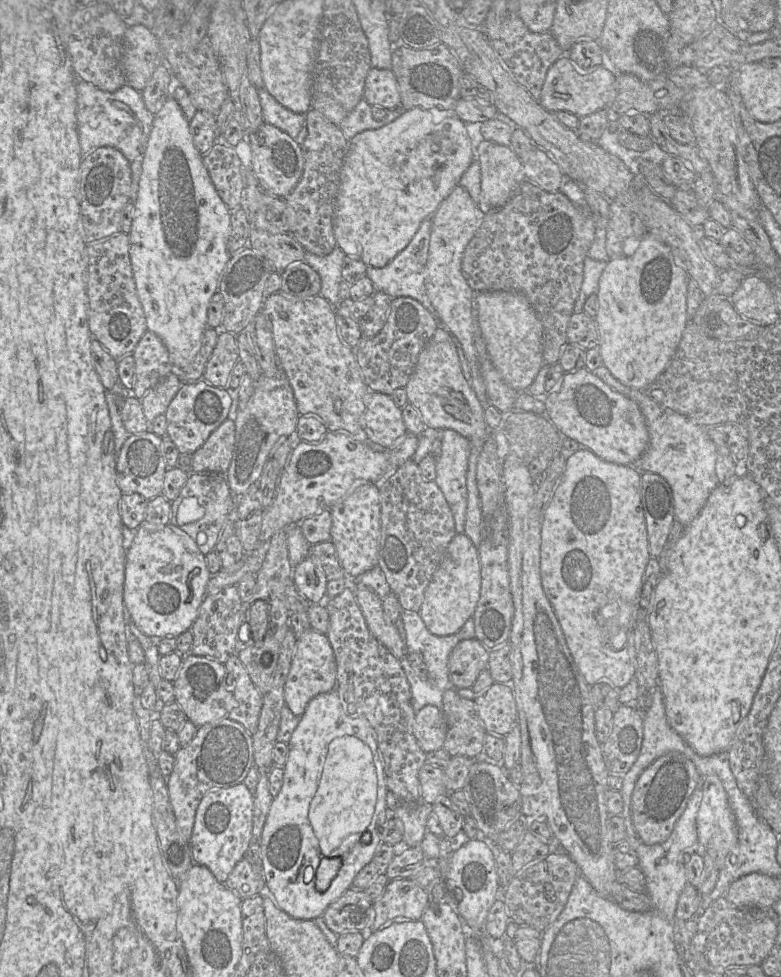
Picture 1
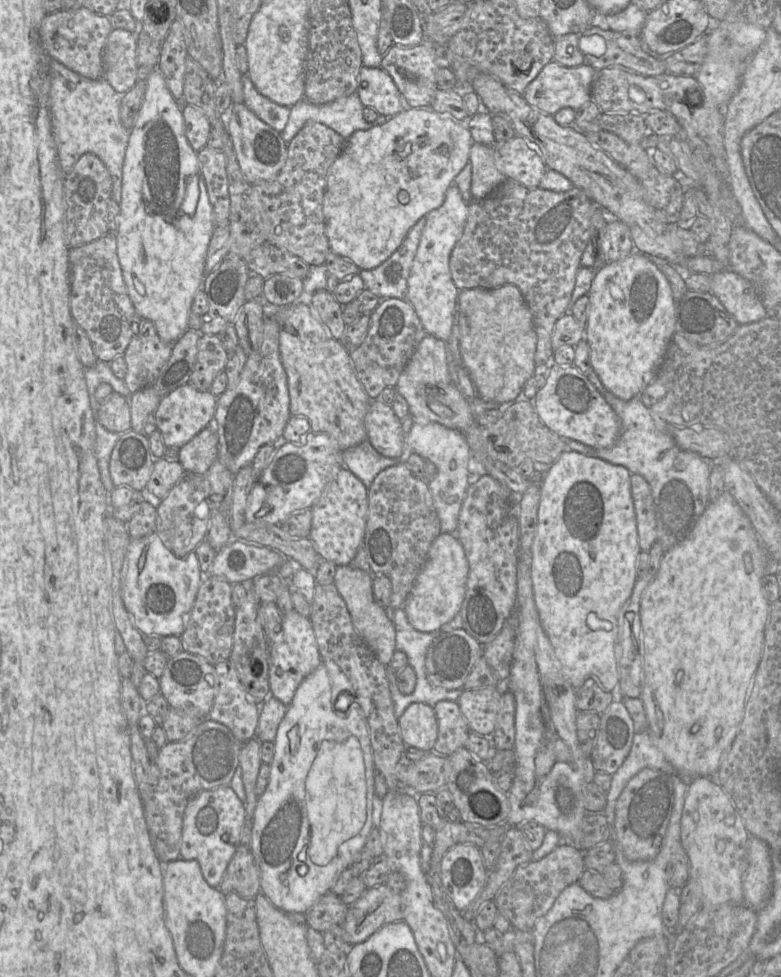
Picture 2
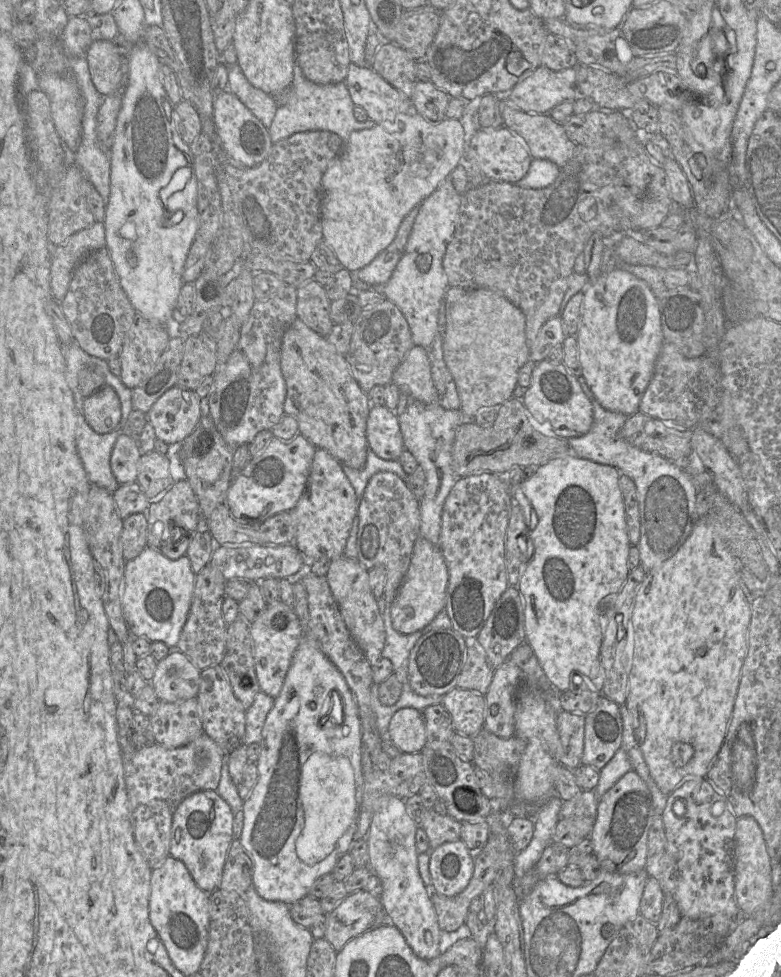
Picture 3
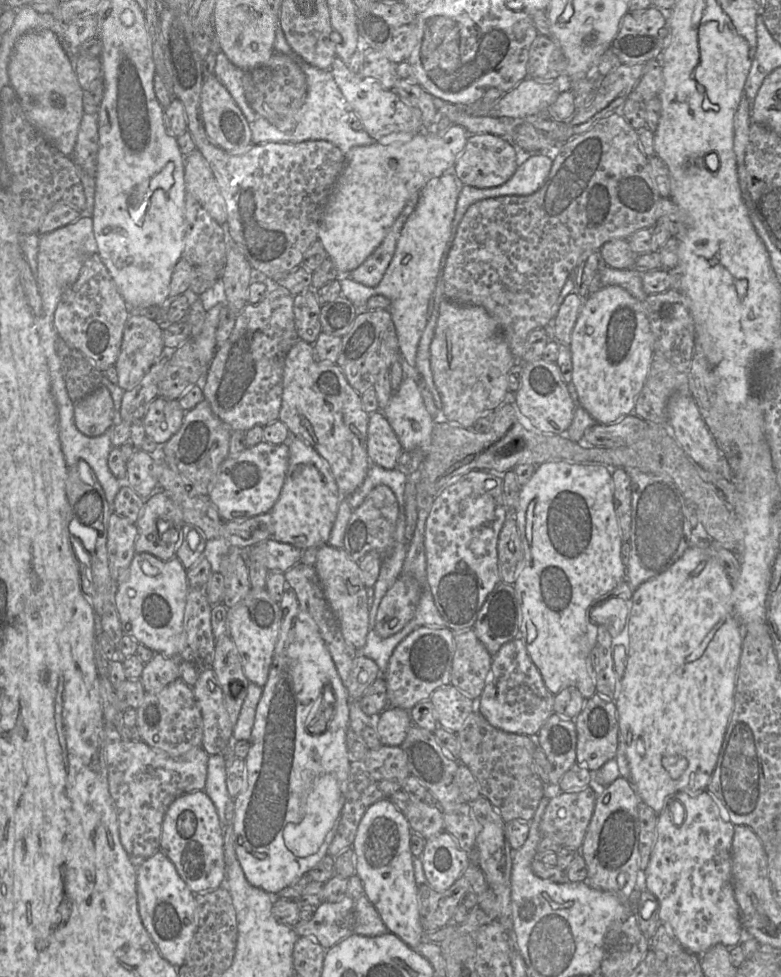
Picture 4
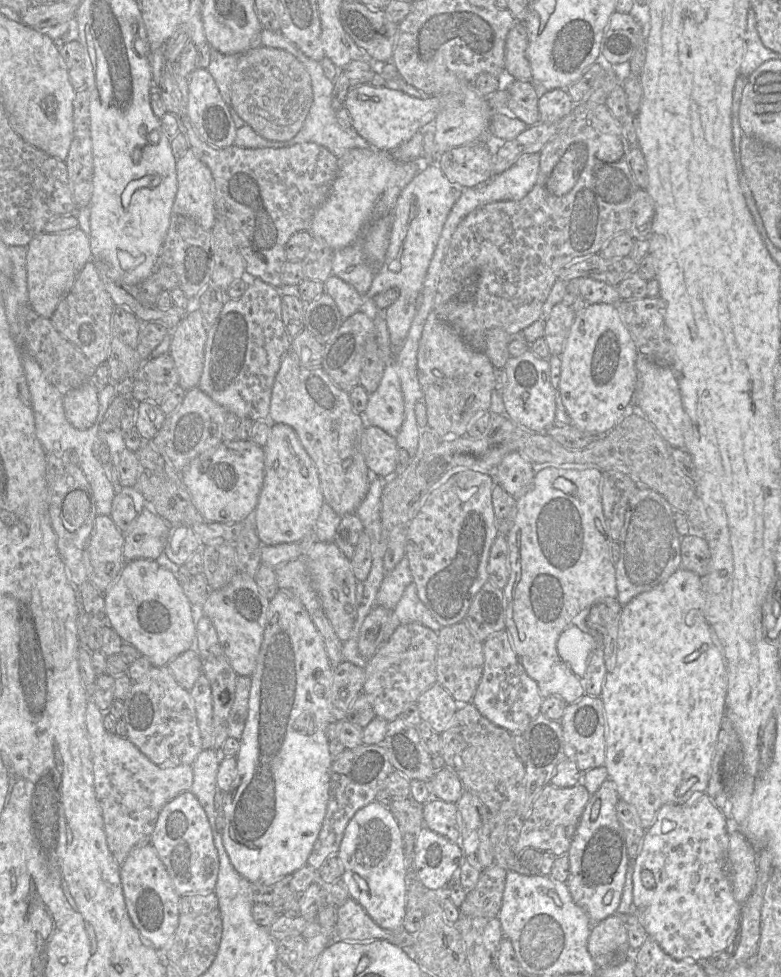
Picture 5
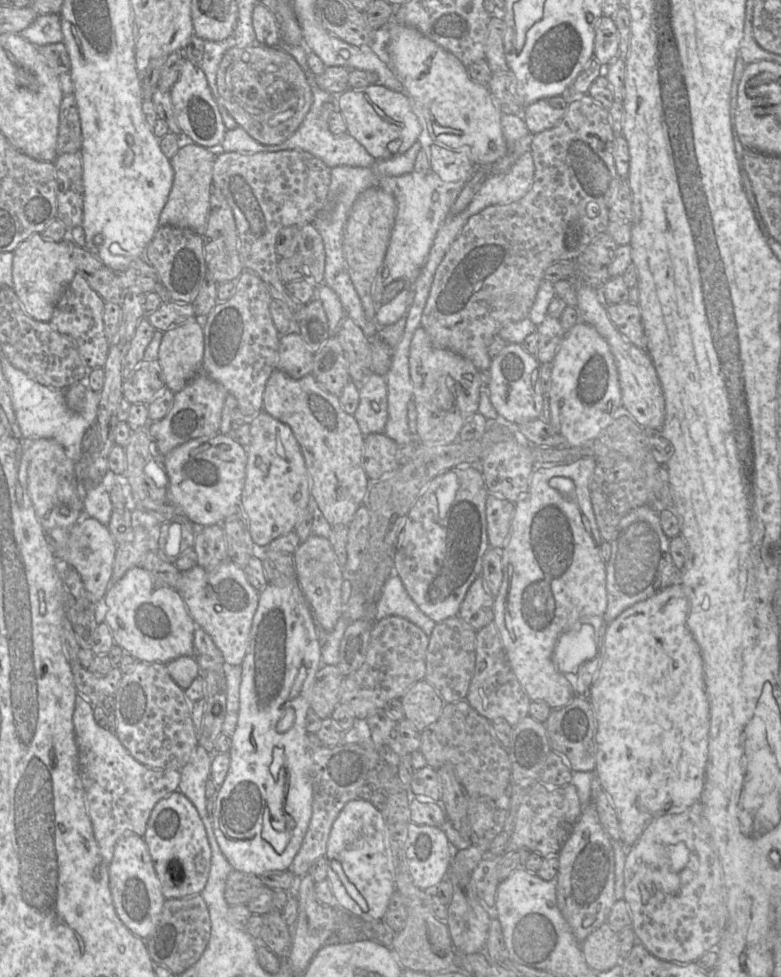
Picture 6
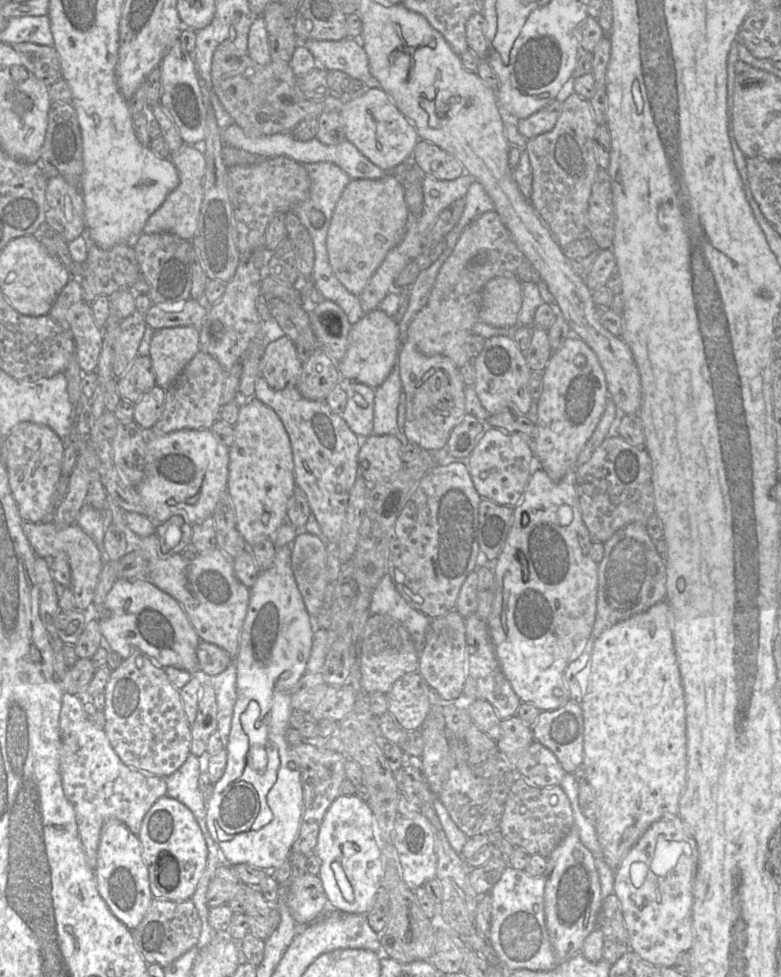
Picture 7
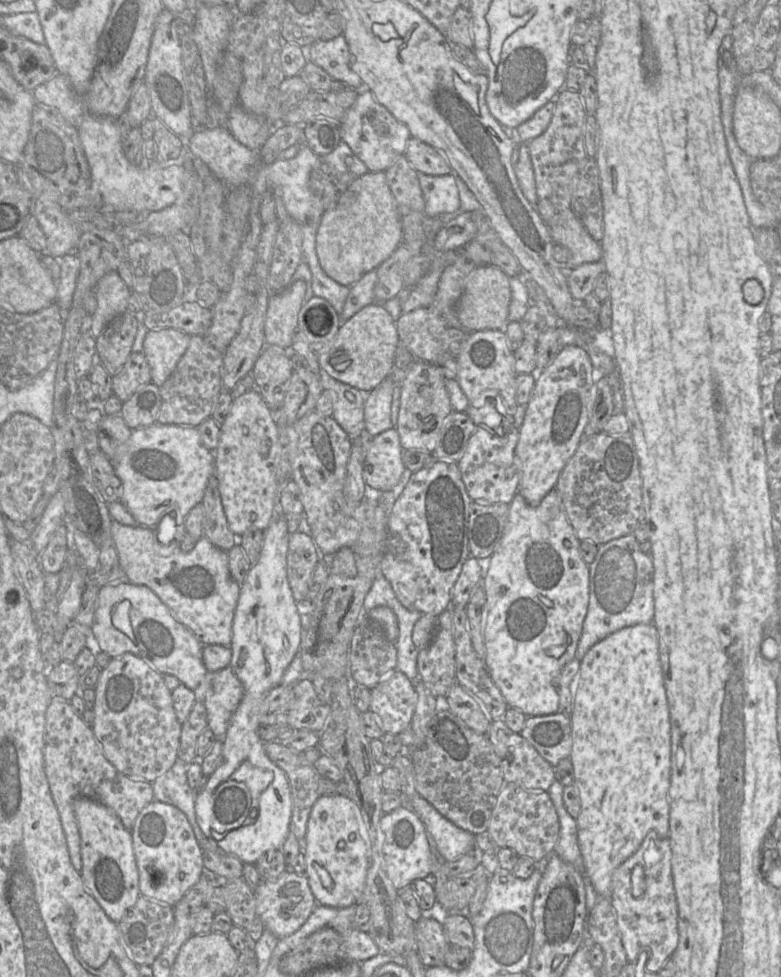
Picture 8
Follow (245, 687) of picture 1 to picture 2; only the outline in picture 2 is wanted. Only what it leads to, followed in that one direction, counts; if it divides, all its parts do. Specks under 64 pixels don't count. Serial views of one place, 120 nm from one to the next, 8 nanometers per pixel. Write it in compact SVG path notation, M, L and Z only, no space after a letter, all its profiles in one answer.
M229 659L218 662L214 667L218 691L207 718L224 724L239 742L245 743L255 737L261 704L248 696Z

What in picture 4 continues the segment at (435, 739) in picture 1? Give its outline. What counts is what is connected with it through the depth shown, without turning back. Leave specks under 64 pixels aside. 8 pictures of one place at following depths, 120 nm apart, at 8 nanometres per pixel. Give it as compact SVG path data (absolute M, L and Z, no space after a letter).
M387 707L380 713L375 730L382 745L400 747L411 725L413 722L409 711Z

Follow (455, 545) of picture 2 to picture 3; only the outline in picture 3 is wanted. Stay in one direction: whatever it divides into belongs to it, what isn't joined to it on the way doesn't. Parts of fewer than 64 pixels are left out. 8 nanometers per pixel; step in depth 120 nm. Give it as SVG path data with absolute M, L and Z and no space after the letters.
M419 537L415 542L405 578L390 606L394 630L401 634L414 633L428 625L439 612L445 610L448 580L448 567L438 544Z

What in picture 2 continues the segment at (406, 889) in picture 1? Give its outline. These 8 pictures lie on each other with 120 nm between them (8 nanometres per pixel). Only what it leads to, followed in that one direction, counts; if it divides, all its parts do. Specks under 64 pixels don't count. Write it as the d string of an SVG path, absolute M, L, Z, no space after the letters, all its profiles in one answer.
M386 885L367 888L358 900L348 905L345 921L341 925L343 938L349 945L356 945L367 940L383 926L399 921L403 921L400 893Z

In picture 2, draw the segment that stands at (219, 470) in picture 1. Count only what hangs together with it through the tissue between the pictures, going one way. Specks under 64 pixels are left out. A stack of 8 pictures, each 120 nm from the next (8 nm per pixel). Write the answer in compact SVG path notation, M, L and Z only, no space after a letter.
M212 419L211 425L199 432L191 441L179 450L179 463L186 474L204 474L219 457L219 437L217 421Z

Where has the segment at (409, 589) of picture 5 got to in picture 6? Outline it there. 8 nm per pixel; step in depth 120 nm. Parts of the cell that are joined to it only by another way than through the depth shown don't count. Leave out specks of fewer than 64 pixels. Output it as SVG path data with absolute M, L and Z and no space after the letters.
M391 574L385 581L376 603L372 607L373 620L387 616L400 616L411 621L428 636L436 622L423 613L407 593L397 574Z

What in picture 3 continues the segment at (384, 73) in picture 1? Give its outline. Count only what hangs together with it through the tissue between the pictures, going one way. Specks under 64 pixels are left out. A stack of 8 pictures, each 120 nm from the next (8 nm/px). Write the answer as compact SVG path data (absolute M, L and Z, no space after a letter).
M350 63L343 82L354 105L361 106L376 124L391 120L398 114L413 112L410 99L371 67Z

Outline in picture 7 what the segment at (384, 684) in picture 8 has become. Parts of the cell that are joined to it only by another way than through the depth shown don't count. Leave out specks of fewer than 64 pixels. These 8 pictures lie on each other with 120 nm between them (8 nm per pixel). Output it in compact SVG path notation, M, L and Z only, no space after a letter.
M418 672L407 673L399 678L386 697L387 713L406 732L420 729L433 705L441 702Z

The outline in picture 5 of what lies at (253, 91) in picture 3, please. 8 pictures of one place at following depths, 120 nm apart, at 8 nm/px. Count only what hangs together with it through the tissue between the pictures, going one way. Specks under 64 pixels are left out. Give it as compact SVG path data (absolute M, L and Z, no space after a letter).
M211 49L210 63L207 67L207 71L213 77L222 99L230 109L231 117L237 129L246 125L231 104L232 79L241 54L223 54L215 49Z

